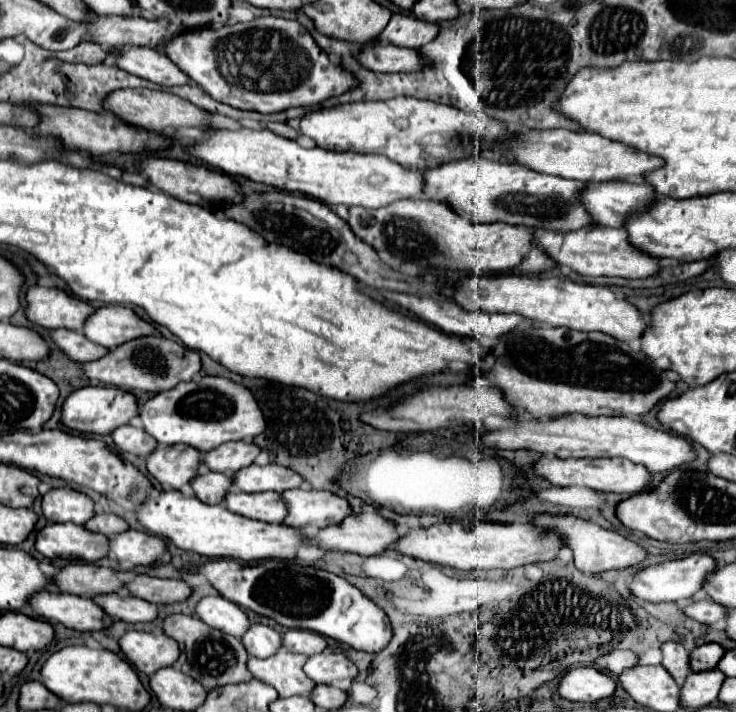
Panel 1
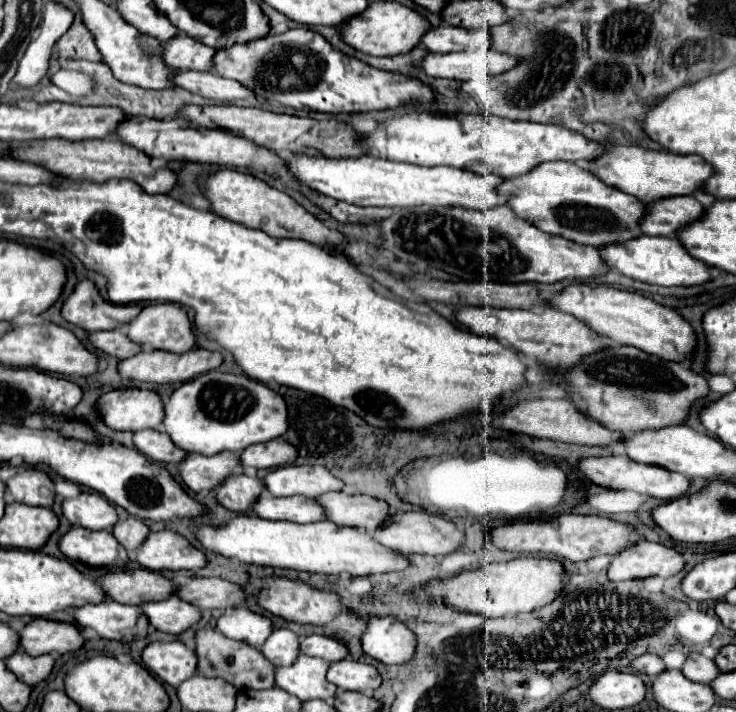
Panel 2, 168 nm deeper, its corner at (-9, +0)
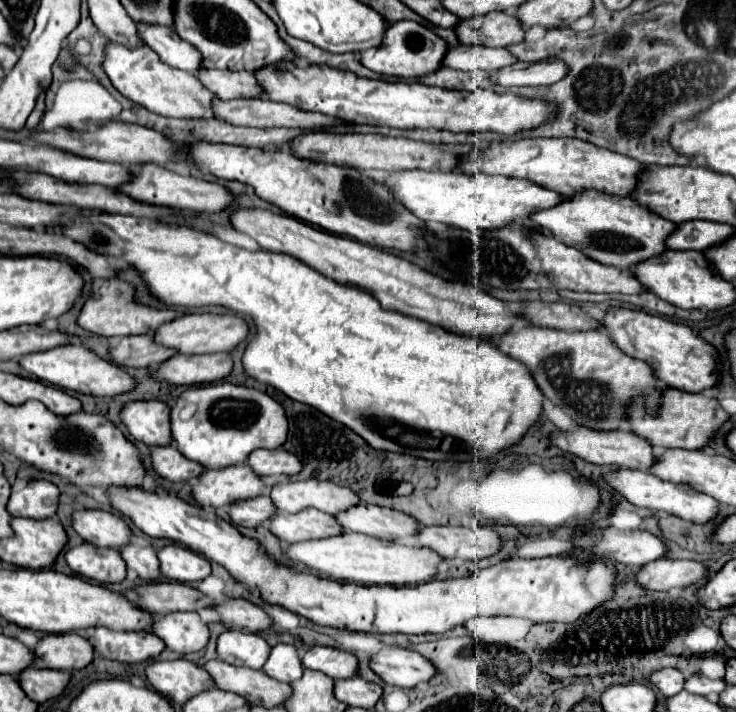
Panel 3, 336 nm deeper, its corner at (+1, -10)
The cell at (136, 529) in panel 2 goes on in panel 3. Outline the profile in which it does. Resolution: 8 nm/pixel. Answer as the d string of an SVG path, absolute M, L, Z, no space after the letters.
M130 540L120 548L120 556L126 562L126 568L136 572L144 580L156 580L160 578L158 572L158 558L152 546L142 546L136 540Z

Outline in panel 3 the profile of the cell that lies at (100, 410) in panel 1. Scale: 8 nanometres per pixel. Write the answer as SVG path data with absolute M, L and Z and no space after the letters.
M128 402L120 408L120 420L132 438L148 446L168 446L170 436L170 408L164 402Z

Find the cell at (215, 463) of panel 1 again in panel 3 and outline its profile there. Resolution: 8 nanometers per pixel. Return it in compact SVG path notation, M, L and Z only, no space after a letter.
M284 448L278 450L254 450L248 456L248 466L258 476L276 476L276 474L298 474L302 464L300 460L286 452Z

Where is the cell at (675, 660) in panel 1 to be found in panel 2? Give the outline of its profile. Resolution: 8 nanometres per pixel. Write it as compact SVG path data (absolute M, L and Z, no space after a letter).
M690 654L688 662L682 666L682 674L692 682L710 684L720 674L720 668L714 660L704 658L702 654Z

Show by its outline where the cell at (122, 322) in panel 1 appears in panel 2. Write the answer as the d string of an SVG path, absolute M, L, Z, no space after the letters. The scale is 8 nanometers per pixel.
M150 304L130 322L128 336L146 348L190 352L196 346L194 324L176 304Z

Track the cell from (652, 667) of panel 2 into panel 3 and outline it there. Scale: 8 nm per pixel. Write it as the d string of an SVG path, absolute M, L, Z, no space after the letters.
M662 668L658 672L652 672L648 680L664 694L664 696L674 696L684 688L684 676L676 668Z

